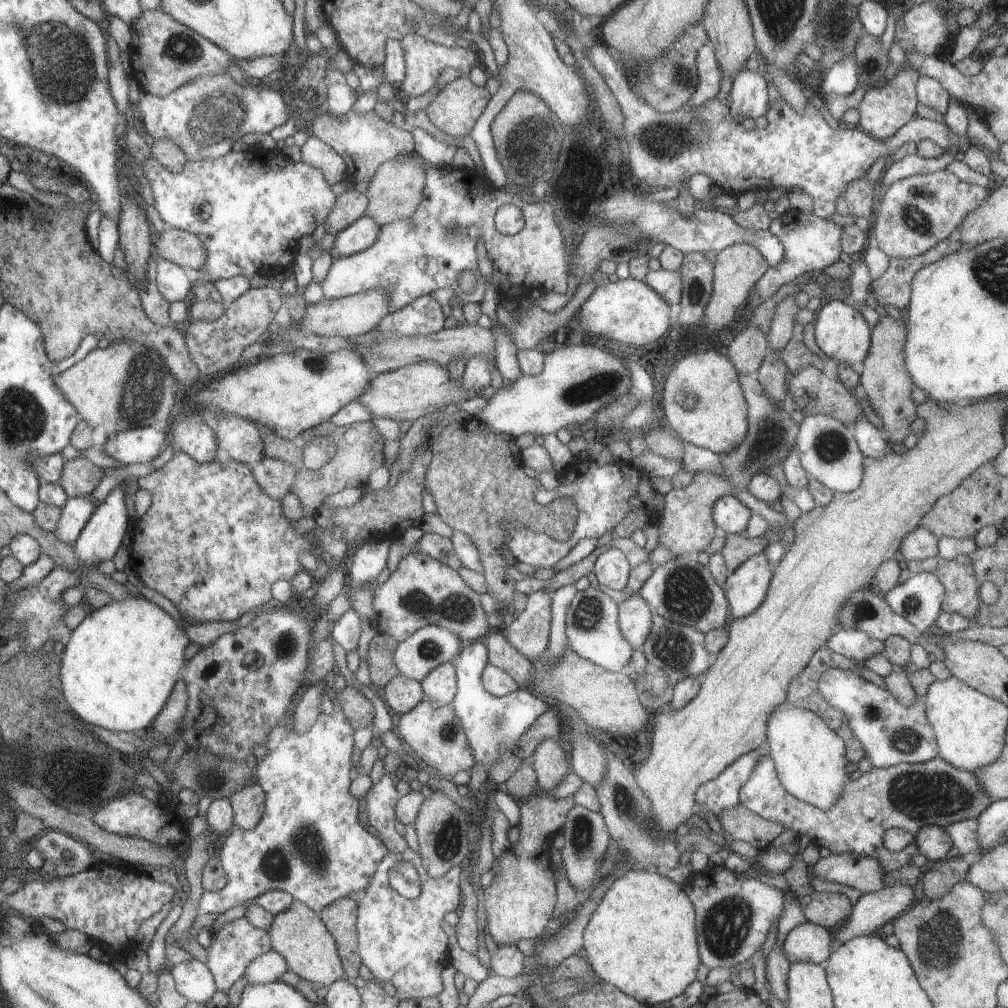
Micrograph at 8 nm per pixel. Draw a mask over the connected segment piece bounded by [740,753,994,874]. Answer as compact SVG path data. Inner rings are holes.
M768 753L760 757L757 770L741 788L740 799L750 812L797 832L798 836L805 834L818 848L826 848L835 855L848 852L877 860L883 866L884 874L912 864L912 858L920 853L918 845L913 843L898 852L888 851L882 836L889 828L901 828L915 838L926 825L947 827L958 821L977 819L994 802L983 791L975 772L959 769L938 757L923 763L900 763L885 769L872 767L860 778L851 778L837 803L824 811L798 800L785 789L776 764Z

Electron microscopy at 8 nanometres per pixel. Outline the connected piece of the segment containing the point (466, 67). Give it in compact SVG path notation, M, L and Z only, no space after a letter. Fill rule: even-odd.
M406 35L401 41L405 52L405 79L400 82L401 88L407 98L417 97L420 94L428 92L434 86L445 68L454 68L460 70L461 76L468 76L474 62L476 62L476 54L472 49L464 49L462 47L446 47L426 40L418 35Z

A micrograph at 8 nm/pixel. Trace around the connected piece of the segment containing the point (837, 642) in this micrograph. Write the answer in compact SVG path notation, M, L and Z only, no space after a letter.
M840 629L829 638L824 648L862 663L871 656L883 654L885 642L870 638L869 634L858 629Z

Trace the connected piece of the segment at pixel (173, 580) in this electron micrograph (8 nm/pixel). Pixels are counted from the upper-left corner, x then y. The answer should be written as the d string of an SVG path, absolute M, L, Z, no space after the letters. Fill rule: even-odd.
M175 449L175 455L149 475L138 479L138 486L146 489L152 494L152 505L144 516L136 519L131 533L131 544L128 545L130 555L130 568L136 572L137 578L144 582L144 586L158 591L168 600L171 600L181 612L189 619L199 623L209 623L210 621L234 621L249 610L254 611L264 607L270 607L274 604L272 597L272 584L277 580L287 580L290 582L296 575L306 571L300 563L300 556L306 552L312 552L316 547L314 538L310 533L303 534L296 530L294 521L288 519L282 509L282 499L268 496L265 490L258 484L257 477L254 476L253 469L247 465L238 462L236 459L223 457L211 463L202 464L195 461L189 453Z

